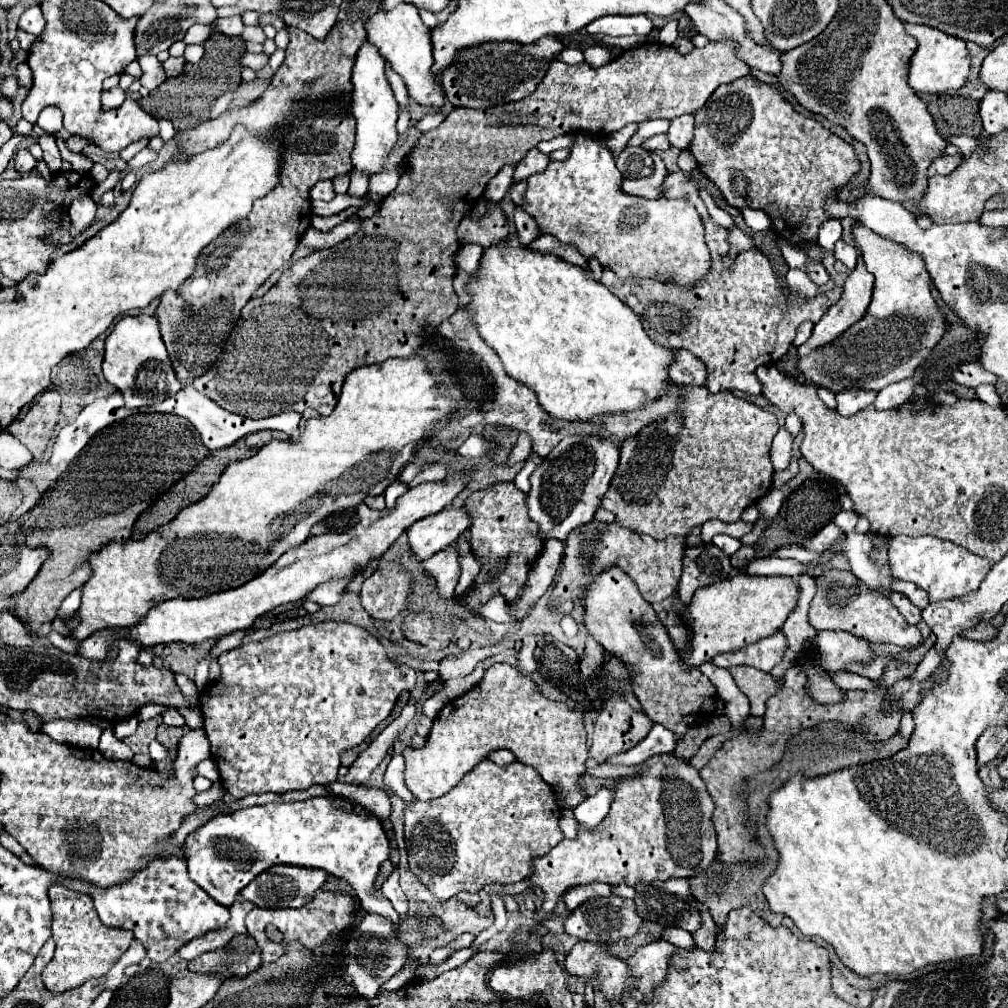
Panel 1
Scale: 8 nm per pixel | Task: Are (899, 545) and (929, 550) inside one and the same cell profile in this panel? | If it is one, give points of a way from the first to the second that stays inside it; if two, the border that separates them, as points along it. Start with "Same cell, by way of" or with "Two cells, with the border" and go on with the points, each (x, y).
Same cell, by way of (923, 556)

